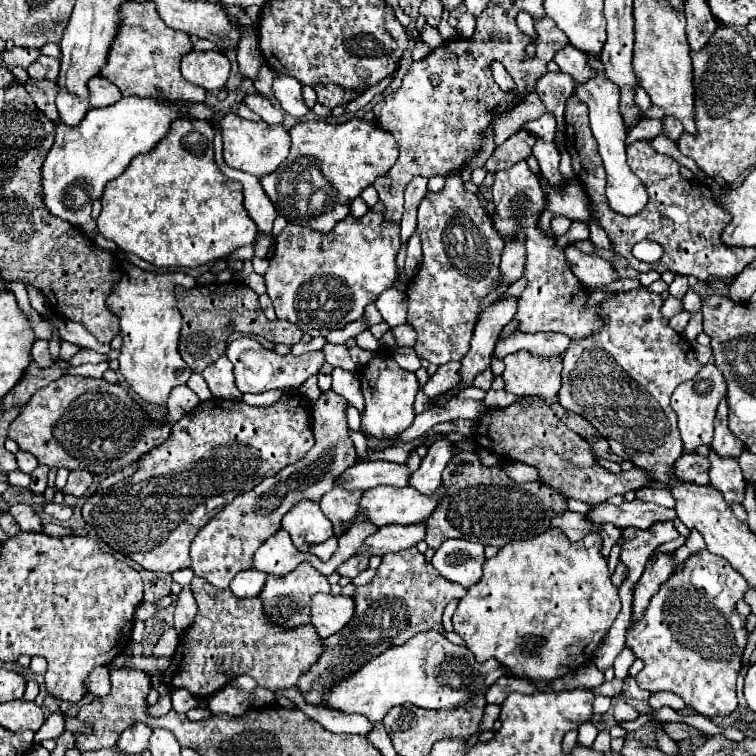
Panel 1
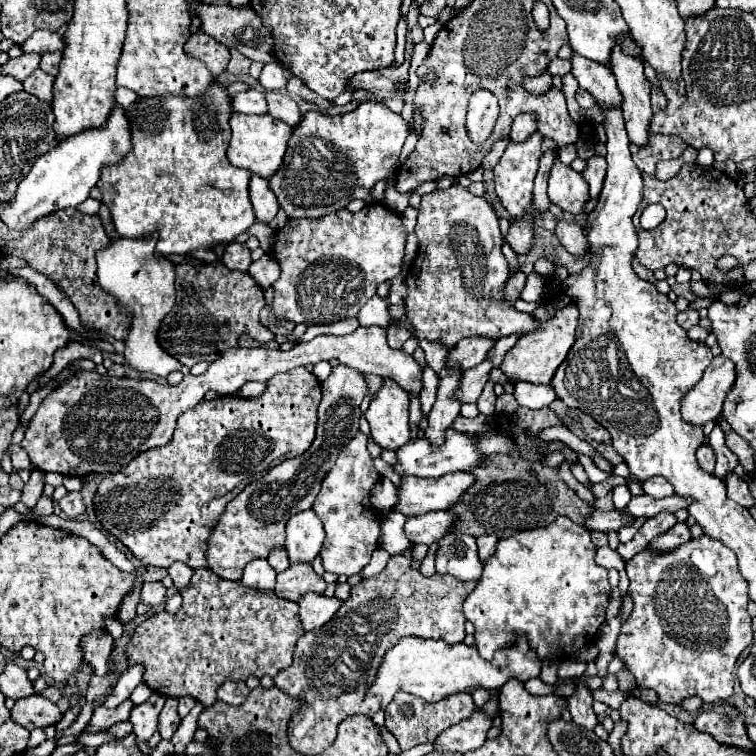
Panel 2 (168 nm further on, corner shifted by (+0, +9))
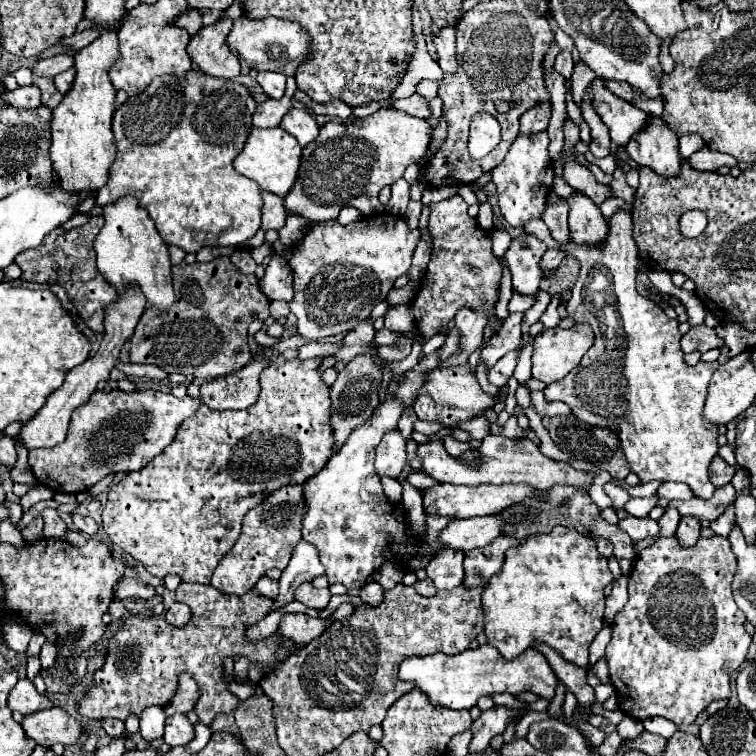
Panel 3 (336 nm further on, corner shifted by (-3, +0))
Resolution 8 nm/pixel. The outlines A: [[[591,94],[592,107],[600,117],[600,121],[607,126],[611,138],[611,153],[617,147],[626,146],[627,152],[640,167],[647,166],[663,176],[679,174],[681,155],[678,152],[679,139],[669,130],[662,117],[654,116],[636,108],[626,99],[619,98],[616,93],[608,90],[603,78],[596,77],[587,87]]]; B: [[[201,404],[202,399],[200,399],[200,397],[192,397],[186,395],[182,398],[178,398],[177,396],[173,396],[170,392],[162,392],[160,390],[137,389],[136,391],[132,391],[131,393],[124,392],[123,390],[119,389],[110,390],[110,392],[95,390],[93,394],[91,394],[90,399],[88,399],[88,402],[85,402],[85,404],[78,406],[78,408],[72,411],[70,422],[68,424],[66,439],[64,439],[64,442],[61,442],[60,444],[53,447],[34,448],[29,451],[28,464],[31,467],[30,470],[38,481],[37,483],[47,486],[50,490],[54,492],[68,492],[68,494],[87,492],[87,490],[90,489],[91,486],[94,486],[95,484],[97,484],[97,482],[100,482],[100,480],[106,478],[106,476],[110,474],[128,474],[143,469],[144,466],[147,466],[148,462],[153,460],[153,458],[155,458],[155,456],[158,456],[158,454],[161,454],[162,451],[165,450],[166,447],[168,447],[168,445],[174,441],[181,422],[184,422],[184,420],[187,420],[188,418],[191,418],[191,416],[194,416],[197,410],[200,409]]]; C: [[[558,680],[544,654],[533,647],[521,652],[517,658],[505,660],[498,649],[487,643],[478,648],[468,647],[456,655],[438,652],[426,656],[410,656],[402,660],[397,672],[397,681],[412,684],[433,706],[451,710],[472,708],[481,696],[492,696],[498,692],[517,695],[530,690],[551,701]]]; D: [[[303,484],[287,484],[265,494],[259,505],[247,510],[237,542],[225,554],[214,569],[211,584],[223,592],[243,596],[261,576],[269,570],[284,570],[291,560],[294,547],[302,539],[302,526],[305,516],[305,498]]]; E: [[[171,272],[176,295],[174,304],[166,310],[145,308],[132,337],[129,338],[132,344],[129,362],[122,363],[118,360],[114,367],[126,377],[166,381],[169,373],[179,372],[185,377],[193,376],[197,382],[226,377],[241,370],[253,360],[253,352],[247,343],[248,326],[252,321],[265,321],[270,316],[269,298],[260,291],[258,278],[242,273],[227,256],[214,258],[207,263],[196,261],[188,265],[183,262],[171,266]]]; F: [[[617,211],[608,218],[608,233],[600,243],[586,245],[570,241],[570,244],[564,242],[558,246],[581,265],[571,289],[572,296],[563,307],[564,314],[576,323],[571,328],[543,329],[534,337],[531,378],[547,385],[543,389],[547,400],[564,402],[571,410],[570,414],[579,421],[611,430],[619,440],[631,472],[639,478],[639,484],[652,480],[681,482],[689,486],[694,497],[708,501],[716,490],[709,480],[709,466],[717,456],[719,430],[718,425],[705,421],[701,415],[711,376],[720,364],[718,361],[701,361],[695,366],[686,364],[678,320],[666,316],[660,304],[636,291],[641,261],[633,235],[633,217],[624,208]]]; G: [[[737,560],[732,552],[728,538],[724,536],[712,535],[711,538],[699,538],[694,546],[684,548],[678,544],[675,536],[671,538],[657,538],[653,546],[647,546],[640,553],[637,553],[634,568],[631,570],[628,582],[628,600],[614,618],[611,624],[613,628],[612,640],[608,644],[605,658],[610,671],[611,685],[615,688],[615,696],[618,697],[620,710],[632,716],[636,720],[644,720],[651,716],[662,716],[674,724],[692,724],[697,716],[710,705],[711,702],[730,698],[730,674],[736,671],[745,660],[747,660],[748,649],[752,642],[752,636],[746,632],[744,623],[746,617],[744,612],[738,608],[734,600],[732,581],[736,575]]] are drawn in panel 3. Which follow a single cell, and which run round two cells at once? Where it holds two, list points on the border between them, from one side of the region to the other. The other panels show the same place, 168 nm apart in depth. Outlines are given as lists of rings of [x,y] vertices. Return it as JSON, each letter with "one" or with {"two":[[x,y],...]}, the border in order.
{"A":{"two":[[647,113],[642,127],[628,139],[625,145]]},"B":"one","C":"one","D":"one","E":{"two":[[129,362],[155,363],[168,373]]},"F":{"two":[[575,324],[584,323],[591,330],[592,343],[578,365],[557,381],[546,384]]},"G":"one"}

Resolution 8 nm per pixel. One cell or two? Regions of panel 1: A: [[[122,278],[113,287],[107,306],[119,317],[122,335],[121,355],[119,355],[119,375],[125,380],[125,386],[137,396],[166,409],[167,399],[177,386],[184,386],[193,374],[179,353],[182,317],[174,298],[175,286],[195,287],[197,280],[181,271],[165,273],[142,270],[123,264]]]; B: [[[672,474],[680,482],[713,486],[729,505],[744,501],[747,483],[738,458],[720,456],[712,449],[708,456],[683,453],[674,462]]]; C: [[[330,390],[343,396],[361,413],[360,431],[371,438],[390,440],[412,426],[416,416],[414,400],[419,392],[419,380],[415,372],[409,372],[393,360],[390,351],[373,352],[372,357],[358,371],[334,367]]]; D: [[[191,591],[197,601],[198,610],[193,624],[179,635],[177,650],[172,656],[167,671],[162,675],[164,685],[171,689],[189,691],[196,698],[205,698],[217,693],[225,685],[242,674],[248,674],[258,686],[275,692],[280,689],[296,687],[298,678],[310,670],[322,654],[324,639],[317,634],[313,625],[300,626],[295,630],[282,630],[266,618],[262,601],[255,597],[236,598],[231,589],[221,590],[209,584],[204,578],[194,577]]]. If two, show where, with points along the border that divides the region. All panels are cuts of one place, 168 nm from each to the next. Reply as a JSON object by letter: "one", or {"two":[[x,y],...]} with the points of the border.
{"A":"one","B":{"two":[[708,456],[708,470],[710,484]]},"C":{"two":[[358,371],[360,391],[363,399],[363,410],[361,413]]},"D":"one"}

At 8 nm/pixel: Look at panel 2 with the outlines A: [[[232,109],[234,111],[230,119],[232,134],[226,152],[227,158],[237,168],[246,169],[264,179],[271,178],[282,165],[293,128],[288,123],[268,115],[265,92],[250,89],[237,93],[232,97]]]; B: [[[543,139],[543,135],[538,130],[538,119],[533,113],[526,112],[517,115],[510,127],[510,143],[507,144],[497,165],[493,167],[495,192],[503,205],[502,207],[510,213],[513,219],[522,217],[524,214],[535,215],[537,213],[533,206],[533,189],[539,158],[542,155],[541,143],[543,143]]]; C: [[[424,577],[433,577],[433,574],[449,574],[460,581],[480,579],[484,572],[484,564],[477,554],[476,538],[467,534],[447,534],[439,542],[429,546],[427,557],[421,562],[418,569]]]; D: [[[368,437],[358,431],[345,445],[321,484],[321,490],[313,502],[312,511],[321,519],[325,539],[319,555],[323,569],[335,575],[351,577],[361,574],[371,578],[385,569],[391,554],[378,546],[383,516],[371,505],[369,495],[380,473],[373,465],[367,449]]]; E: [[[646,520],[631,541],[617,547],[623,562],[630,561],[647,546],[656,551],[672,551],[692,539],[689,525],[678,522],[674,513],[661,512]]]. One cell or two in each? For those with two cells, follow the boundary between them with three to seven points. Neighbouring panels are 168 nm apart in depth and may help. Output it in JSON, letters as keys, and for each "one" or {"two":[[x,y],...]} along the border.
{"A":{"two":[[234,112],[251,113],[267,114]]},"B":{"two":[[537,130],[520,142],[510,141]]},"C":{"two":[[438,542],[433,557],[436,573]]},"D":{"two":[[378,546],[360,571],[361,573]]},"E":{"two":[[677,523],[657,536],[650,545]]}}

